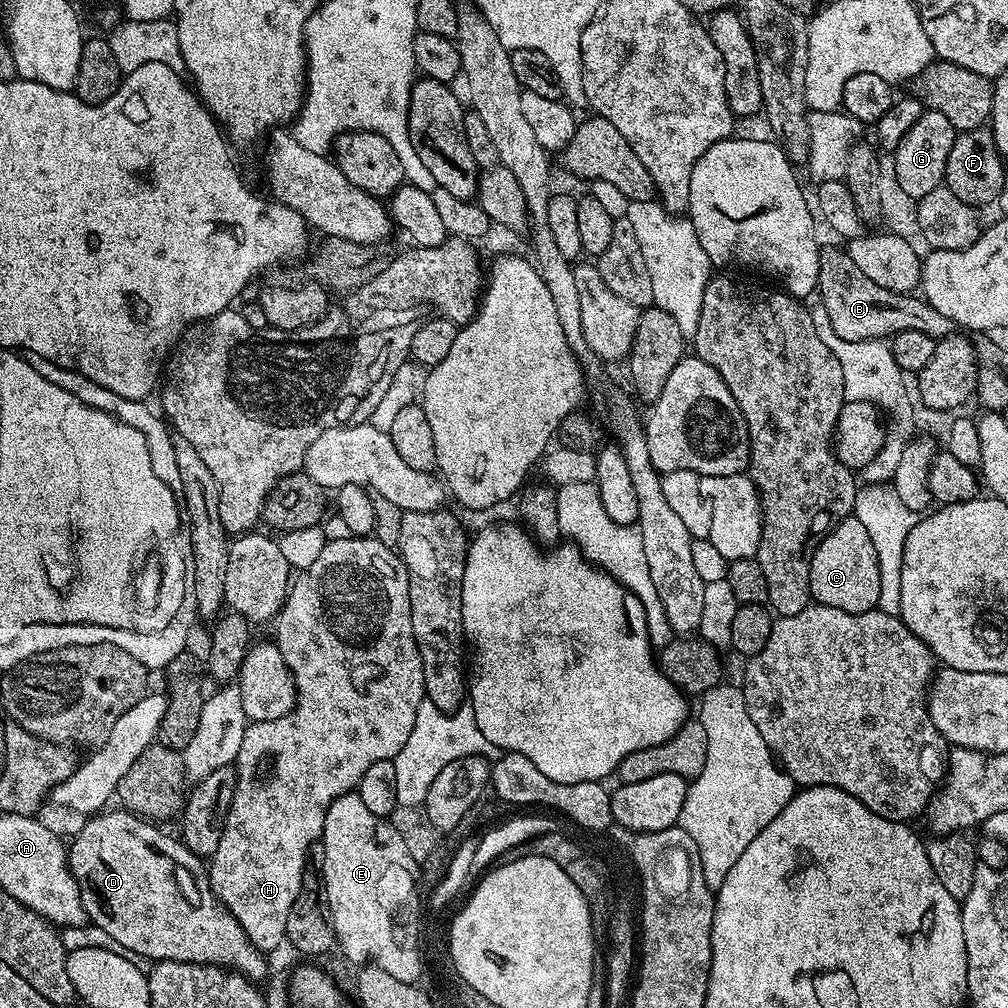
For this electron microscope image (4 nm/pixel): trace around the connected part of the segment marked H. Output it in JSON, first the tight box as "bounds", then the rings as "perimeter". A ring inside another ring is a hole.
{"bounds":[208,534,426,954],"perimeter":[[[340,534],[337,540],[329,539],[325,543],[322,554],[314,566],[303,569],[293,579],[288,596],[280,608],[280,612],[274,617],[276,624],[276,636],[274,643],[286,658],[286,666],[292,672],[292,680],[296,684],[296,705],[293,706],[282,718],[270,722],[252,722],[244,732],[242,746],[236,755],[236,789],[230,810],[224,818],[222,830],[222,842],[218,842],[218,850],[211,857],[208,877],[212,883],[212,892],[220,900],[220,905],[229,912],[242,926],[246,938],[259,952],[271,954],[276,947],[286,940],[286,918],[290,918],[290,910],[302,891],[302,878],[306,871],[304,863],[308,860],[308,851],[312,843],[319,841],[324,834],[326,822],[326,810],[342,794],[353,791],[359,785],[362,774],[374,766],[374,762],[383,760],[395,761],[396,755],[406,746],[406,738],[410,738],[410,730],[414,730],[414,718],[418,714],[418,706],[426,699],[424,690],[424,663],[420,657],[420,647],[416,644],[414,630],[412,629],[412,603],[410,602],[410,590],[408,589],[408,571],[404,561],[393,549],[382,546],[372,536],[354,536]],[[254,774],[260,782],[258,784],[246,784],[246,780]]]}

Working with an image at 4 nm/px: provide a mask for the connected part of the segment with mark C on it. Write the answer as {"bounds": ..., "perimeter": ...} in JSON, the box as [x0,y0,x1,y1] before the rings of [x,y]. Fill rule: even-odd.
{"bounds":[810,515,881,612],"perimeter":[[[854,515],[839,520],[822,538],[822,542],[812,552],[810,564],[810,590],[815,603],[834,606],[847,612],[870,612],[877,607],[881,593],[878,551],[874,550],[873,539]]]}

